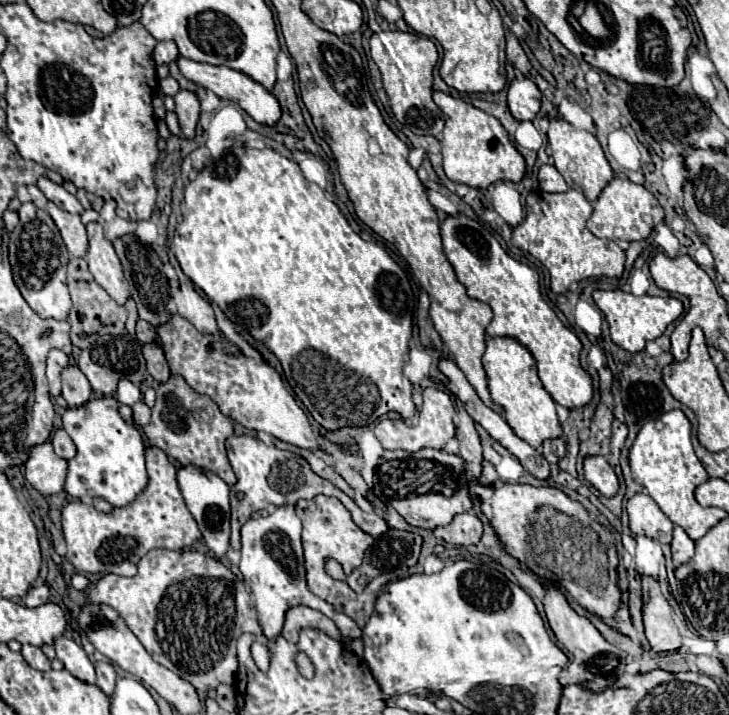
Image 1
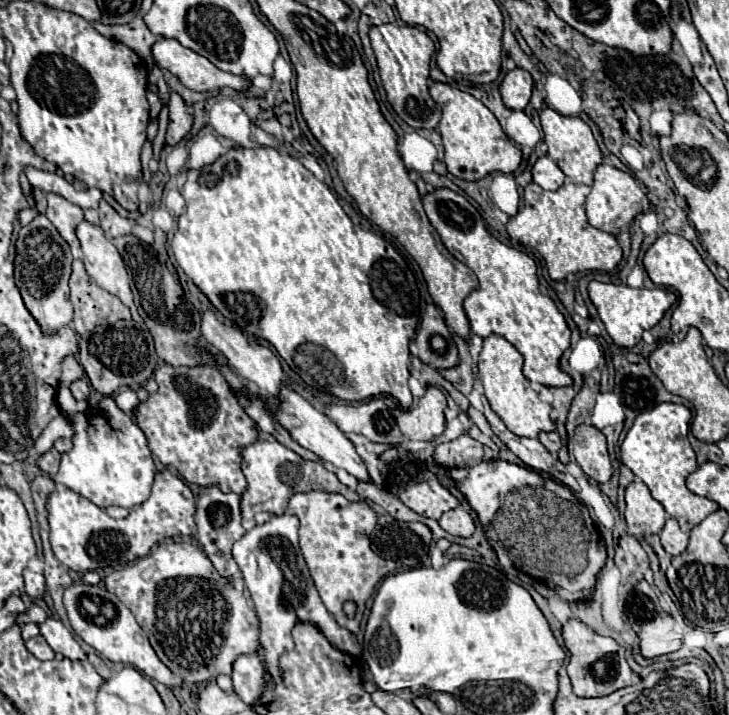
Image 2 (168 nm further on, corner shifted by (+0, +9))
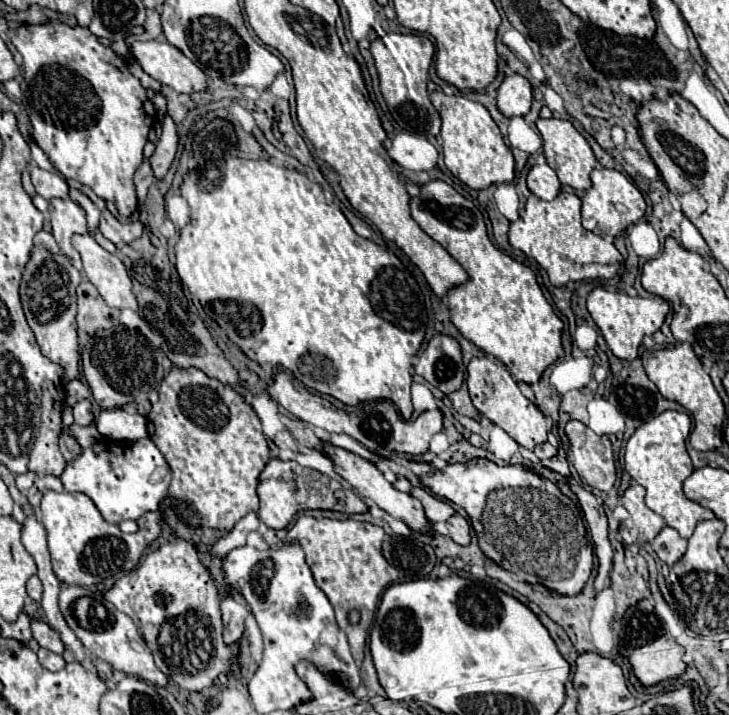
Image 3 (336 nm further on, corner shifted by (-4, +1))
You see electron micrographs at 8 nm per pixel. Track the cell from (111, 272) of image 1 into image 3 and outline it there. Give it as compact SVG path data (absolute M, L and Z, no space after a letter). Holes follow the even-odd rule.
M76 234L72 246L82 256L86 278L96 286L108 306L118 310L139 310L132 294L132 280L116 254L104 250L90 234Z

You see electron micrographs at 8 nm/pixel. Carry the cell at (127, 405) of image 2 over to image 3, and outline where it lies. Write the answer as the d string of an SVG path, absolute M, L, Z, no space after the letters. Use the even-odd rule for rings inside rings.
M122 408L102 410L98 418L94 420L94 426L100 434L114 438L114 440L126 440L136 442L138 438L146 438L146 418L142 414L128 414Z

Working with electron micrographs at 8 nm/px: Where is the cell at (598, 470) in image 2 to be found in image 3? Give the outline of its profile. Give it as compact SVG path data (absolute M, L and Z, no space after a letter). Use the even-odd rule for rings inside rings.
M578 420L566 424L566 436L570 440L570 460L582 482L602 492L610 490L616 480L610 440L606 436L596 436Z

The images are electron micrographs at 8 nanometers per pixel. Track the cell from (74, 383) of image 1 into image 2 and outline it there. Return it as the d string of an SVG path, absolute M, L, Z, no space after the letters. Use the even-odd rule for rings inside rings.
M76 380L76 382L70 384L70 392L72 392L72 396L74 396L76 400L84 400L84 398L88 398L88 394L90 394L90 386L88 386L86 380Z

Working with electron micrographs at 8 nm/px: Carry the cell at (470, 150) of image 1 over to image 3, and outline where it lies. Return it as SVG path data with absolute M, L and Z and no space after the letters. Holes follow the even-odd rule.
M432 92L430 100L442 116L442 156L446 168L474 190L488 188L492 184L514 180L514 154L506 146L496 122L480 102L466 100L462 96L446 96L444 92Z

